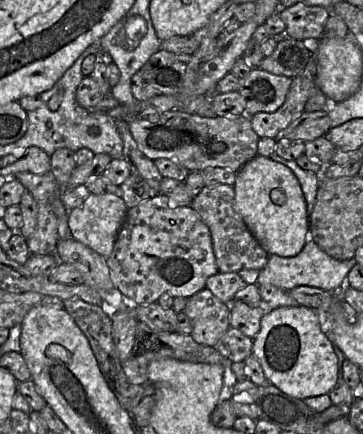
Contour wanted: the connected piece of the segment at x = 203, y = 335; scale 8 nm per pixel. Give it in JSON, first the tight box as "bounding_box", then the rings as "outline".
{"bounding_box":[183,287,230,347],"outline":[[[206,287],[187,298],[183,312],[192,322],[192,338],[214,347],[230,327],[230,306]]]}

